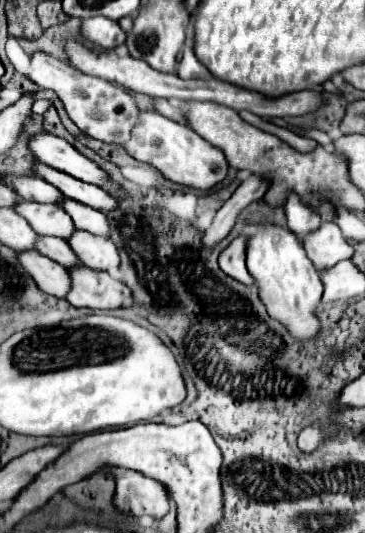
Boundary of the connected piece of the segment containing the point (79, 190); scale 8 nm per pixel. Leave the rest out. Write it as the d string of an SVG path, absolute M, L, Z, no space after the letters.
M41 161L33 163L33 173L41 179L45 179L47 183L51 183L53 187L57 187L65 197L71 197L75 201L81 201L81 203L87 203L99 211L111 211L111 209L117 209L117 201L107 195L101 187L95 187L91 183L83 183L79 179L73 179L71 175L67 173L61 173Z

